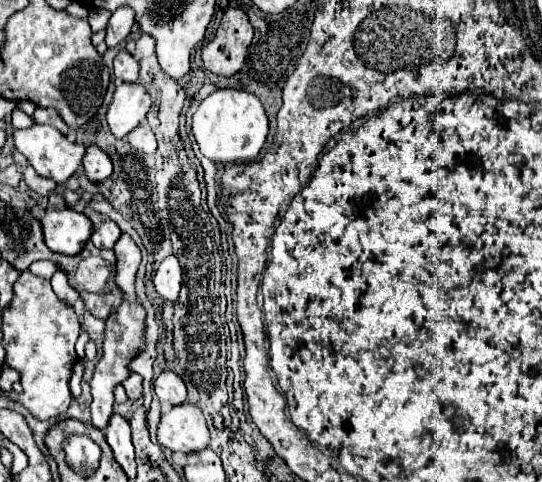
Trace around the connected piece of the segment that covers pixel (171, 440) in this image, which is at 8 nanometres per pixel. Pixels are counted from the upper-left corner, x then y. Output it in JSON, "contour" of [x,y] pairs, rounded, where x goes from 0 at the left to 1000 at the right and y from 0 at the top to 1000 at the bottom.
{"contour":[[[330,838],[297,863],[290,917],[315,938],[363,938],[386,925],[386,888],[378,863],[356,838]]]}

